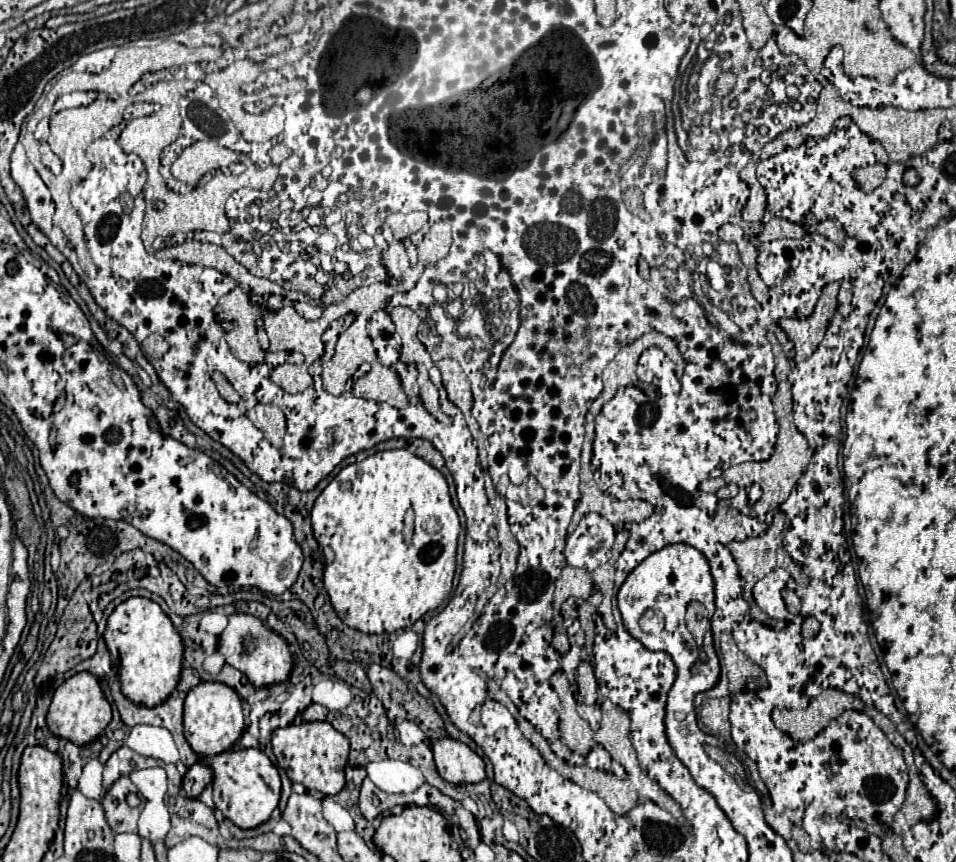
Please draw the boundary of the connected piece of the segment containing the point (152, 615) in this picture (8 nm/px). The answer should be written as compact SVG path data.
M131 597L117 605L107 619L105 639L109 647L117 647L121 659L121 691L127 699L143 707L157 707L169 699L177 689L177 679L181 679L183 641L171 619L155 601Z

